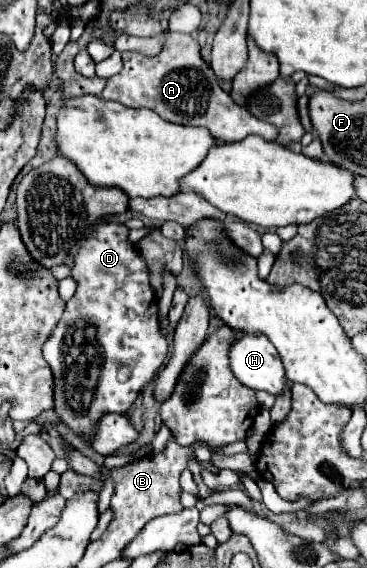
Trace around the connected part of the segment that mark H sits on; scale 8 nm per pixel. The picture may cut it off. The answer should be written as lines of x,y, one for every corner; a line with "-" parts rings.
243,333
241,339
231,343
229,361
233,375
245,387
263,389
277,395
287,385
279,353
265,335

